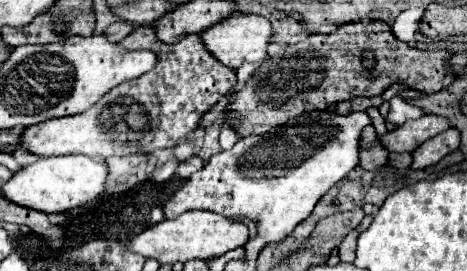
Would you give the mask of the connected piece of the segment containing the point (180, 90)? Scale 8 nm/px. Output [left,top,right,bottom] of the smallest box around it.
[20,26,234,158]

